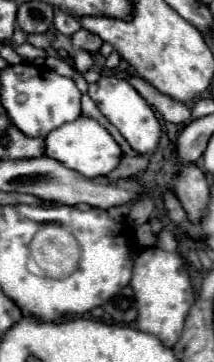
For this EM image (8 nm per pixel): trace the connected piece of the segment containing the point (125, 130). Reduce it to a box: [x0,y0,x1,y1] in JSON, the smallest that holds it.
[89,76,161,156]

